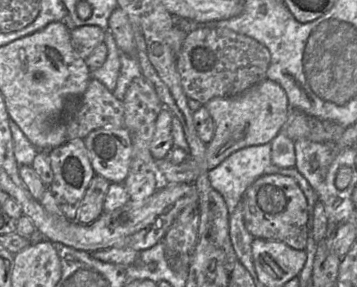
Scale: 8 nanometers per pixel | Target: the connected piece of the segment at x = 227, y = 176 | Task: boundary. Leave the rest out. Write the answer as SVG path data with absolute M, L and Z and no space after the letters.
M271 143L255 145L242 148L229 155L217 167L208 172L211 187L218 191L224 198L229 214L232 214L241 201L246 189L259 177L266 174L281 174L294 178L302 189L308 204L308 236L312 226L312 216L314 206L319 200L316 192L305 179L305 177L295 168L280 168L271 161Z

